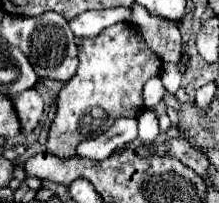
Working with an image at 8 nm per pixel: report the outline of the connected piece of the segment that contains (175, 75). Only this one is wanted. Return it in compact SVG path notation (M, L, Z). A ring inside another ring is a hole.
M163 63L160 77L164 87L165 84L172 84L169 89L171 92L175 92L175 90L178 89L178 84L181 83L182 74L177 65L172 63Z

